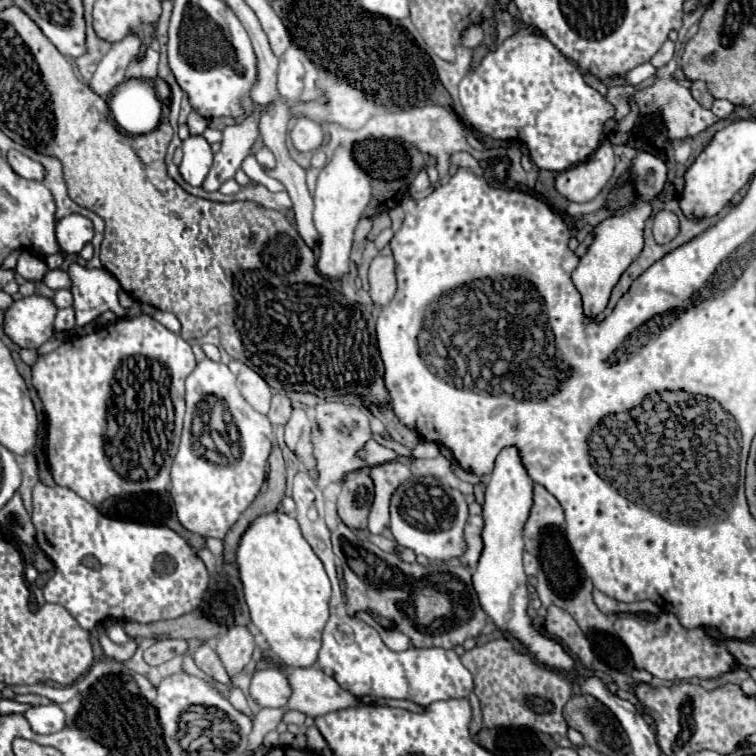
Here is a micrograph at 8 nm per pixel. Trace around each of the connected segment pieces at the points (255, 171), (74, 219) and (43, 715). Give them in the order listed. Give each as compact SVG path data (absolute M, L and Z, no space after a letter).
M247 156L246 159L242 162L241 168L252 180L264 185L270 191L275 192L275 179L268 176L261 169L256 160L250 160L250 158L254 158L254 156Z
M71 214L55 224L57 244L65 254L79 254L81 248L93 238L93 224L81 214Z
M57 704L49 706L31 706L27 712L23 712L27 722L37 734L51 734L61 728L65 728L65 714Z

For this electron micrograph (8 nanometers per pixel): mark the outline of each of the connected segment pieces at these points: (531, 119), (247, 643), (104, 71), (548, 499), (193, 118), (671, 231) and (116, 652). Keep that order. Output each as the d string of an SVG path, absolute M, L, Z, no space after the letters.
M521 22L517 32L481 60L473 74L459 84L459 100L469 126L495 140L519 140L527 144L531 160L543 168L563 172L587 160L601 144L603 122L613 118L613 106L583 82L579 70L541 34L539 28Z
M235 626L227 634L223 634L217 644L215 652L221 658L229 676L237 676L249 664L251 654L255 648L255 636L249 628Z
M127 36L125 40L113 44L109 52L99 62L89 86L95 94L107 98L123 80L125 80L125 68L131 64L131 60L139 52L139 38Z
M533 484L533 506L523 528L525 538L537 538L545 526L561 526L565 522L563 508L553 494L549 494L541 484Z
M193 110L187 118L187 126L189 126L191 134L203 134L203 130L207 128L207 120L203 116L199 116L199 112Z
M659 210L653 218L653 236L659 244L671 242L679 232L679 220L671 210Z
M105 634L101 636L101 642L105 642L105 654L111 656L113 660L117 660L117 662L127 662L127 660L135 654L135 650L137 650L137 646L139 646L137 640L129 640L129 642L117 646L117 644L113 644Z

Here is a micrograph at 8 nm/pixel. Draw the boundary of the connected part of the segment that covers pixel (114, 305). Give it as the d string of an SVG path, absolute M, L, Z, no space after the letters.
M79 264L69 268L71 294L75 298L77 326L85 326L99 318L103 312L115 312L119 318L127 314L127 308L119 304L121 284L105 268L89 269Z

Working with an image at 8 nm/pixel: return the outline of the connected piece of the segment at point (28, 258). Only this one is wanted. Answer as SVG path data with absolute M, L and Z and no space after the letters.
M23 250L23 254L17 260L15 270L25 280L41 280L45 276L45 272L47 272L47 264L45 264L45 260L41 256L35 256L33 252Z

